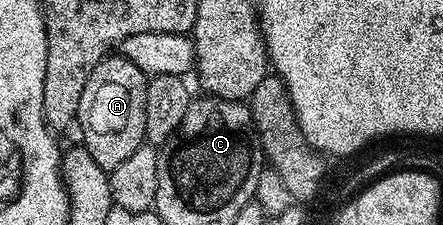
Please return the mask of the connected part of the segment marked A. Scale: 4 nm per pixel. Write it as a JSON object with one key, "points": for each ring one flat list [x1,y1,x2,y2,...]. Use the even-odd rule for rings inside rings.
{"points":[[108,54,94,66,93,73,90,74,86,82,82,98,78,104,76,119,79,120,84,131,83,147,88,149,90,158,98,162,106,170,111,170,114,166,120,165,134,150,138,150,140,145,145,143,144,131,146,130,146,86,149,77,144,75,134,62,130,62,119,54]]}

